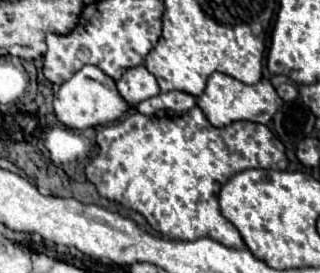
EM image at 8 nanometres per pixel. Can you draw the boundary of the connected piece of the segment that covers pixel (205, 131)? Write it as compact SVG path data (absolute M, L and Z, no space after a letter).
M194 107L188 113L172 117L146 117L136 111L114 125L98 127L96 131L98 153L84 169L86 179L94 183L94 187L102 197L122 203L126 209L138 211L154 231L168 235L170 239L194 241L200 237L210 237L226 247L242 249L244 241L238 229L220 213L218 193L222 185L240 171L254 167L284 171L288 167L284 145L266 125L250 121L234 121L228 127L216 129L210 125L200 107Z

